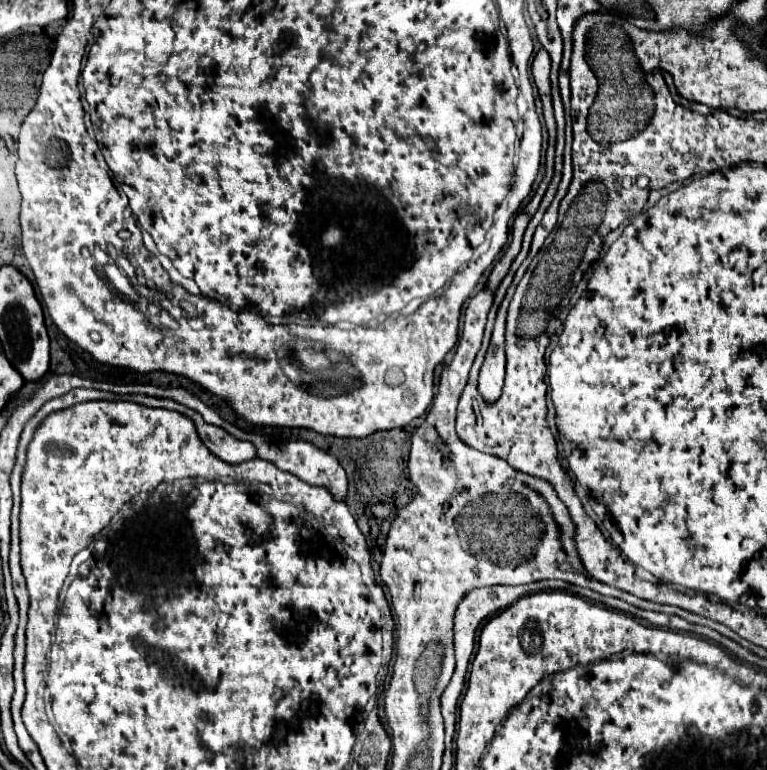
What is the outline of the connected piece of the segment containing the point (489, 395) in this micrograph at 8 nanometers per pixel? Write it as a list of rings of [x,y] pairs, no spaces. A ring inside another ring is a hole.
[[[512,289],[504,297],[504,303],[498,307],[492,341],[490,341],[490,347],[488,347],[484,365],[480,369],[480,377],[478,377],[478,391],[486,403],[494,403],[502,395],[502,387],[504,387],[504,365],[506,365],[504,327],[506,327],[506,309],[508,309],[508,303],[512,297],[510,293],[512,293]]]

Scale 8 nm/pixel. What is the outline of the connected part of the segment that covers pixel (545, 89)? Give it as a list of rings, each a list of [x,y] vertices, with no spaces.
[[[540,49],[534,57],[532,63],[532,75],[534,75],[534,83],[538,87],[540,93],[540,101],[544,105],[544,115],[546,111],[552,111],[552,87],[550,87],[550,55]]]

